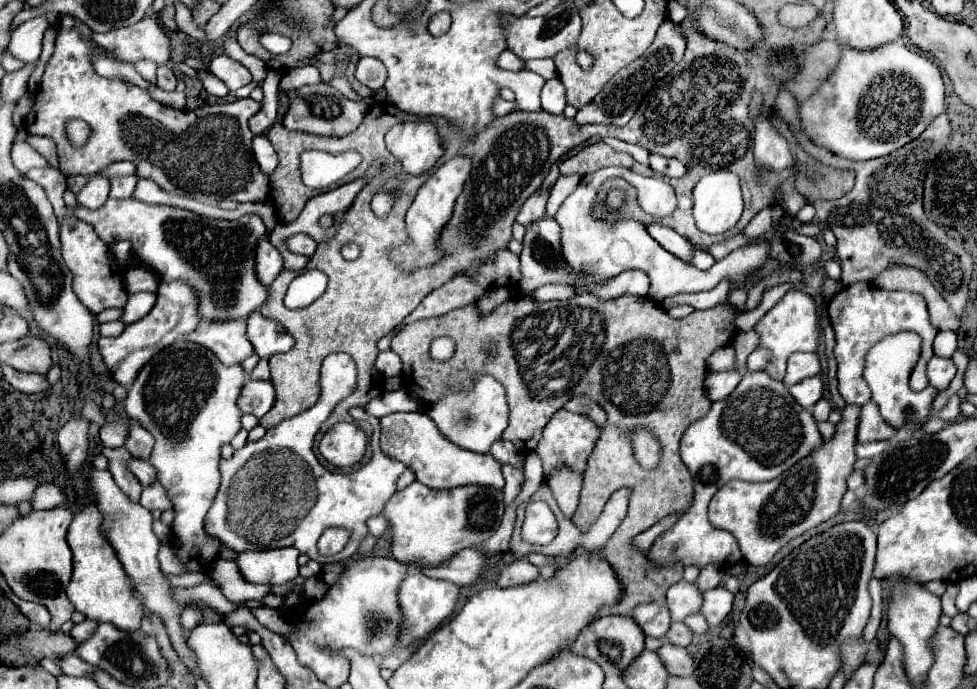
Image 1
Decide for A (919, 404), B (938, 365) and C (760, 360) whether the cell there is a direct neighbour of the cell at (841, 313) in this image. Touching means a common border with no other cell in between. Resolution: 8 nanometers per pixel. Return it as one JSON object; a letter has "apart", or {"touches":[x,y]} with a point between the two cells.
{"A":{"touches":[912,367]},"B":{"touches":[925,370]},"C":"apart"}

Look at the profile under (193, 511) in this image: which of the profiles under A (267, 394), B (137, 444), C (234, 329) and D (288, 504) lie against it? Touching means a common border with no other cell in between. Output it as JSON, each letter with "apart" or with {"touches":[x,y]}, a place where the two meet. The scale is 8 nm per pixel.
{"A":{"touches":[238,396]},"B":{"touches":[145,429]},"C":{"touches":[211,352]},"D":{"touches":[212,505]}}

